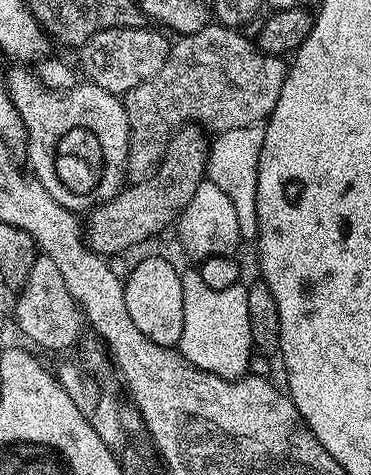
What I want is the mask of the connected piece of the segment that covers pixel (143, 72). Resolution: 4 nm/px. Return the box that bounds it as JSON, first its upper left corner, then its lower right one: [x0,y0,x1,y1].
[79,27,170,97]

